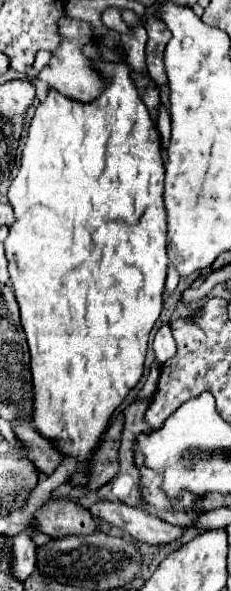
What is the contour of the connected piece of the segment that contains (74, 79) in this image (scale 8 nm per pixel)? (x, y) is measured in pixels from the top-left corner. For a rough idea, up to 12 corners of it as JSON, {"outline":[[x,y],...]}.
{"outline":[[63,19],[63,43],[37,77],[77,101],[99,97],[105,83],[81,45],[89,23]]}

